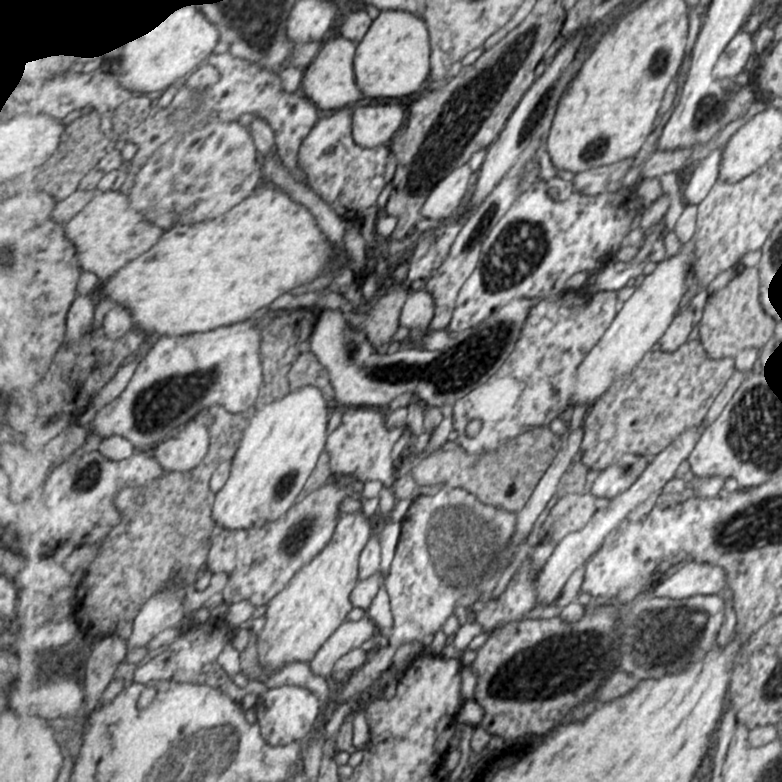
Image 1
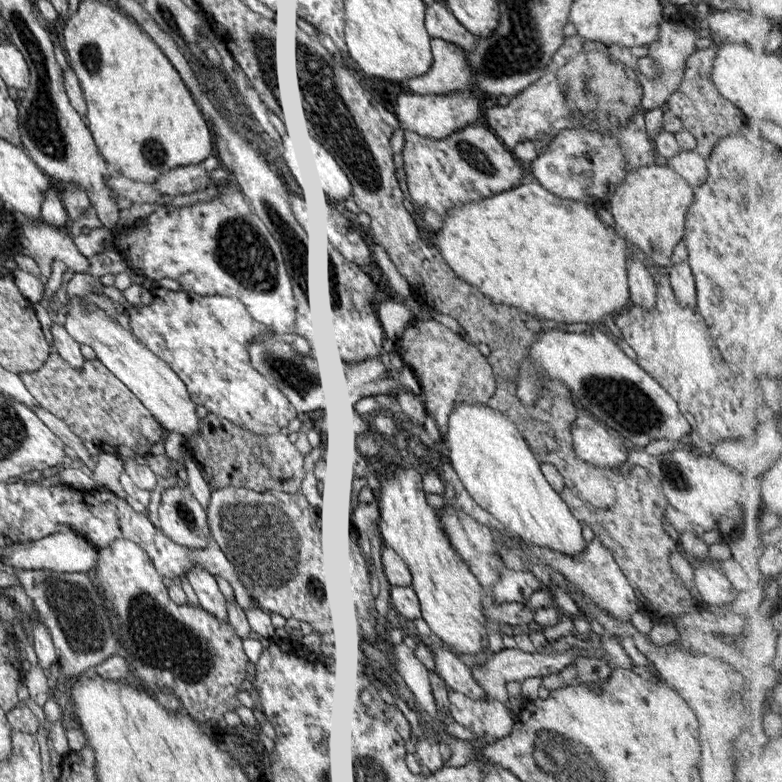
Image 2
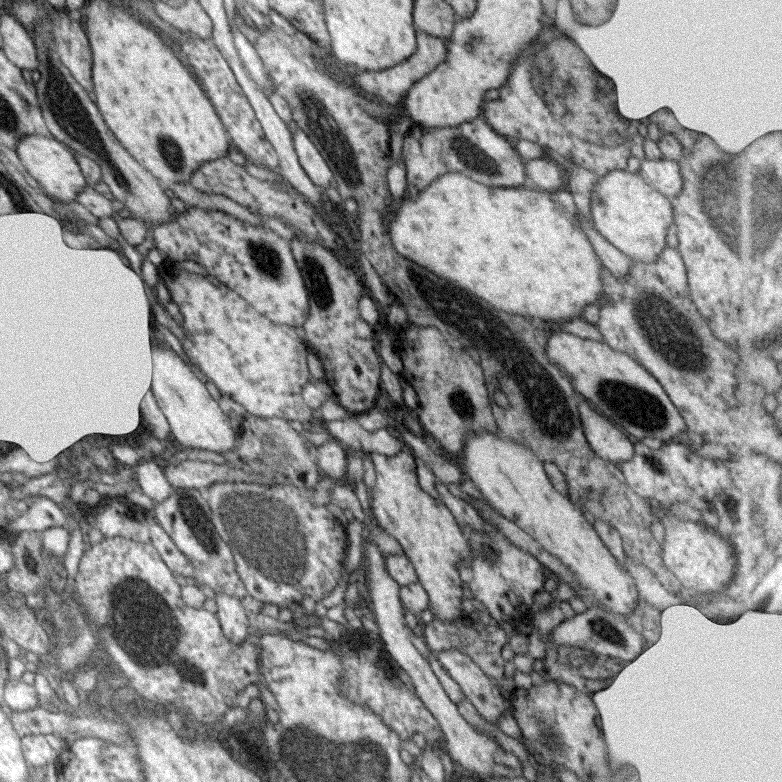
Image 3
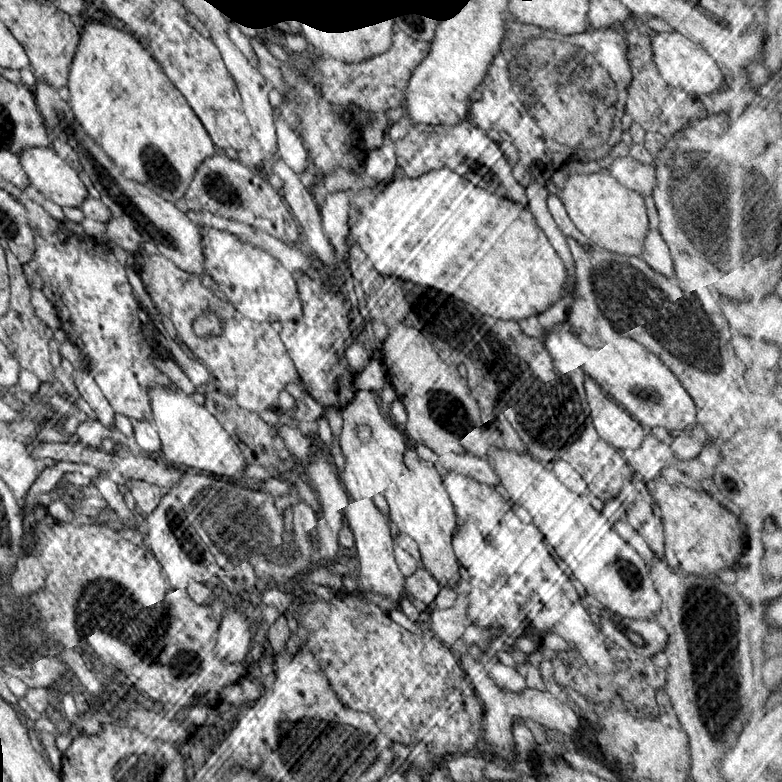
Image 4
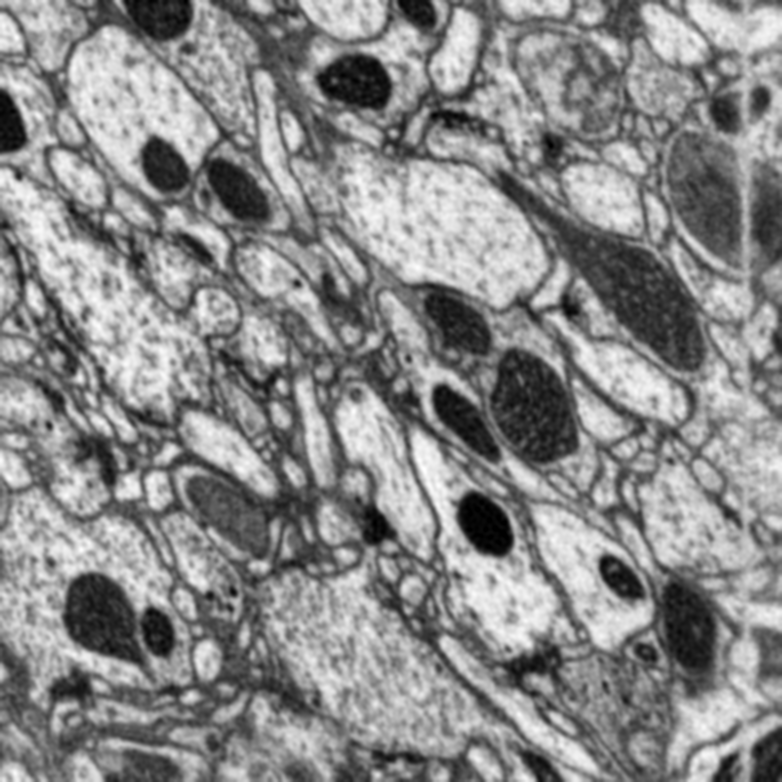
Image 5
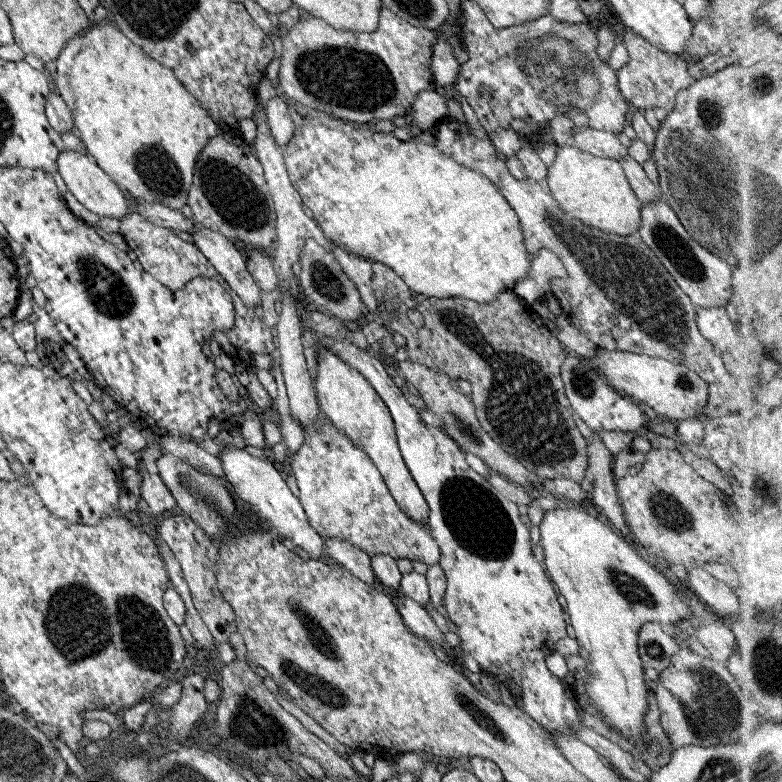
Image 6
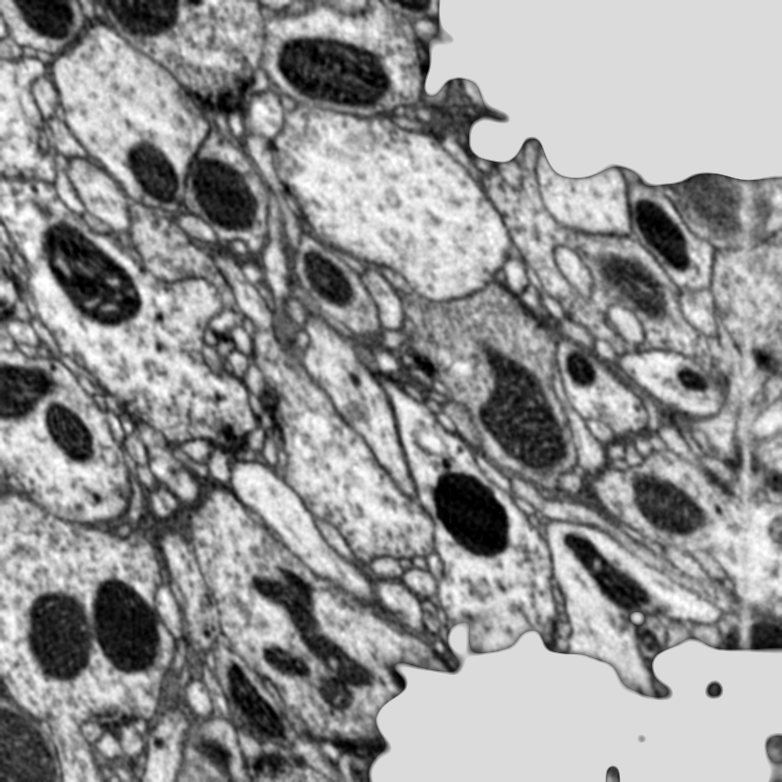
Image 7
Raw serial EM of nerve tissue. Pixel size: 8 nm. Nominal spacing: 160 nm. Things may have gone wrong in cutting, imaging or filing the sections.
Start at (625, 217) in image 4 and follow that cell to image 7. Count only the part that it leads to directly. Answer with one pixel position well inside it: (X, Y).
(586, 191)

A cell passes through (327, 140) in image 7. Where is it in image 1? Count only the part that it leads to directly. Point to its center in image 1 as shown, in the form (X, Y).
(208, 273)

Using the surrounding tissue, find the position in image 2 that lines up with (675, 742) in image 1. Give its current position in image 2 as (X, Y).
(94, 722)

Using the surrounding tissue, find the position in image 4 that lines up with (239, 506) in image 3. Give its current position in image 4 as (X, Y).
(229, 512)

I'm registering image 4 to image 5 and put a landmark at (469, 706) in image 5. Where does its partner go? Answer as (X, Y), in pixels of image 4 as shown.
(479, 700)

